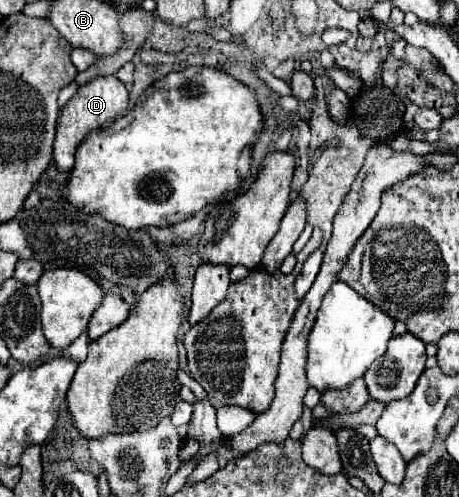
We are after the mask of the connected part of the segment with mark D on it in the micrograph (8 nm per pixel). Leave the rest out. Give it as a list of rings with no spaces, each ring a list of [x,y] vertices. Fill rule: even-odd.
[[[115,75],[97,77],[97,79],[81,85],[79,91],[67,101],[67,105],[59,113],[55,149],[53,149],[53,159],[59,167],[59,171],[67,173],[73,169],[75,149],[87,137],[89,131],[93,131],[97,127],[107,127],[111,121],[115,121],[117,115],[123,115],[127,111],[127,107],[129,107],[129,93]]]

